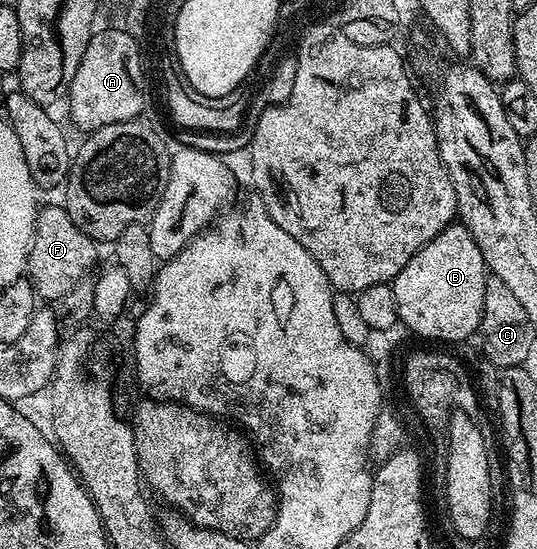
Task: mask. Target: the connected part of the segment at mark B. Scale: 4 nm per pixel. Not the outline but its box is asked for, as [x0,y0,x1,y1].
[392,221,487,339]

